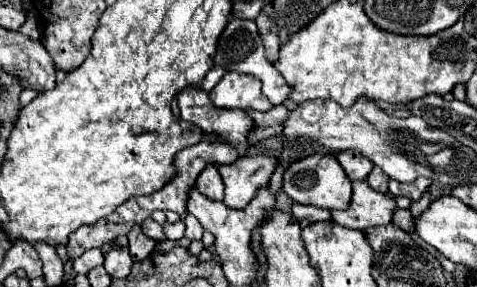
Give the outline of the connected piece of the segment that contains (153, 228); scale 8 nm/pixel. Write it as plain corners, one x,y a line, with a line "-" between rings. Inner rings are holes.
147,217
147,221
143,221
141,223
141,227
143,227
143,233
147,235
147,237
151,237
151,239
159,239
161,235
163,235
163,231
161,231
161,225
159,223
155,223
151,217

